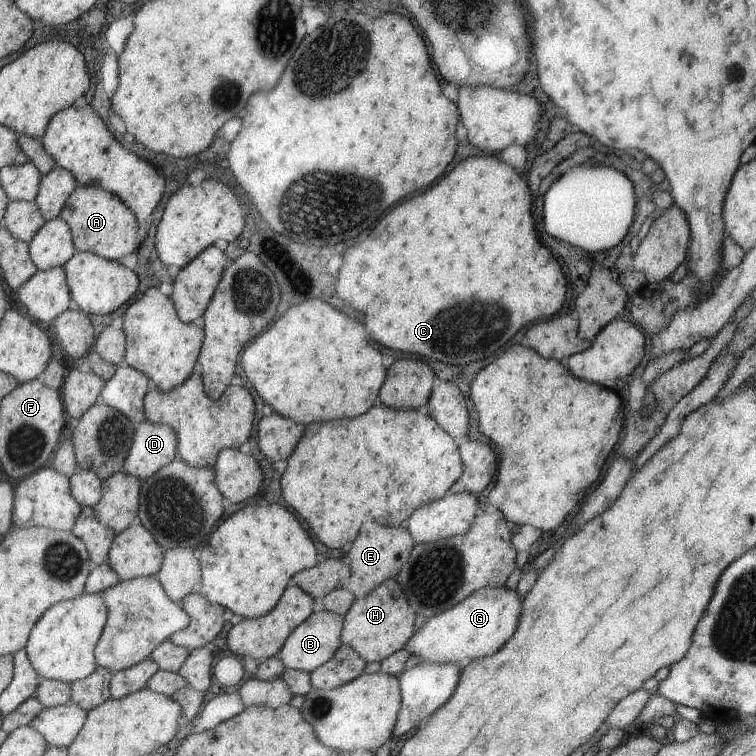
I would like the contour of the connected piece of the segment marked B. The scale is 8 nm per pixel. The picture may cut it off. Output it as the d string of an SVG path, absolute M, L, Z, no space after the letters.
M328 611L313 612L287 636L283 647L275 657L284 668L311 673L315 668L328 662L339 648L342 625L343 617L339 614Z

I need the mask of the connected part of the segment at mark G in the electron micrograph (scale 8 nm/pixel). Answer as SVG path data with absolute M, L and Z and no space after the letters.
M506 586L479 588L449 610L427 619L405 642L404 648L419 661L431 664L453 662L464 665L473 658L489 656L509 640L509 634L513 634L521 616L521 602L517 592Z

